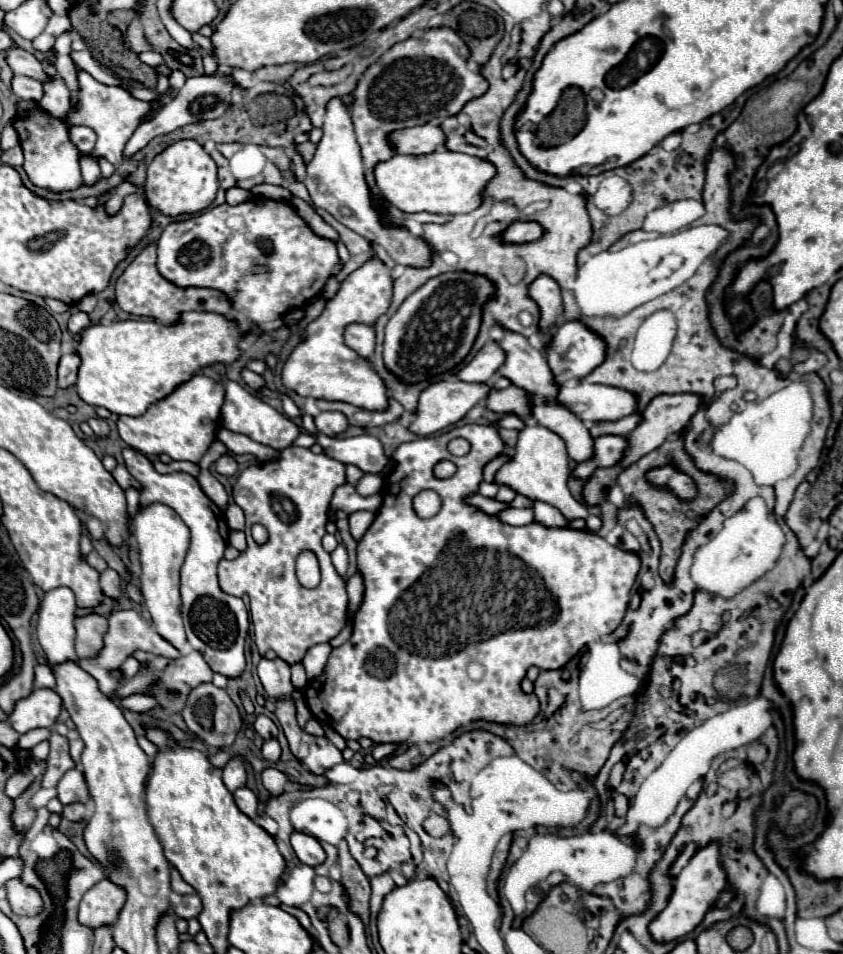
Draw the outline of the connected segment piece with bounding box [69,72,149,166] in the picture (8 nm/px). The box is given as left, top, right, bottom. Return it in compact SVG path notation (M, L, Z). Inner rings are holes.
M79 72L79 86L81 86L81 100L79 100L79 110L71 110L69 120L71 124L83 124L95 130L97 134L97 142L95 142L95 150L93 150L93 158L103 156L107 158L111 164L119 164L123 160L123 148L127 144L127 140L131 138L131 134L135 132L135 128L141 122L141 116L147 114L149 104L135 100L129 96L127 90L119 88L119 86L105 86L99 84L97 80L93 80L87 72Z

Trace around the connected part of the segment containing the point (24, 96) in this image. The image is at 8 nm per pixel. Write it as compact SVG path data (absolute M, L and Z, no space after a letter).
M15 76L13 78L13 92L21 100L35 100L39 102L43 98L43 86L37 80L31 80L27 76Z

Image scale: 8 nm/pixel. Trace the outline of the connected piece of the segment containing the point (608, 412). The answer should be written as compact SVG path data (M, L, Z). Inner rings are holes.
M567 380L561 386L559 402L577 414L583 422L617 422L637 412L635 396L625 388L589 384L585 380Z

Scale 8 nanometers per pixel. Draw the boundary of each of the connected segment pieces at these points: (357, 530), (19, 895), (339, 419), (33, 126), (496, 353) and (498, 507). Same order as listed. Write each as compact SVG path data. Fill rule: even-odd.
M359 510L359 512L349 514L349 530L357 542L363 538L363 532L367 532L373 518L375 518L375 514L369 510Z
M13 878L5 884L7 900L15 914L37 916L43 910L43 898L35 886L23 884L21 878Z
M321 412L315 416L315 426L325 436L339 436L349 428L349 420L343 412Z
M19 102L17 110L25 110L25 114L19 114L15 118L15 128L19 132L21 146L25 152L25 164L23 164L25 174L29 176L29 180L33 184L51 188L55 192L73 190L73 188L81 186L83 178L81 178L79 162L77 162L79 152L75 150L75 146L69 140L67 124L63 124L61 120L53 118L47 112L35 112L33 106L35 106L35 102Z
M491 340L477 352L477 356L465 368L459 370L457 378L463 382L489 382L491 376L501 368L503 356L507 356L507 352L499 348L499 342Z
M473 494L467 502L469 502L469 504L477 504L477 506L479 506L483 512L487 512L487 514L499 514L501 510L517 508L517 500L513 500L513 502L499 502L499 500L495 500L495 498L485 498L485 496L481 496L481 494Z

